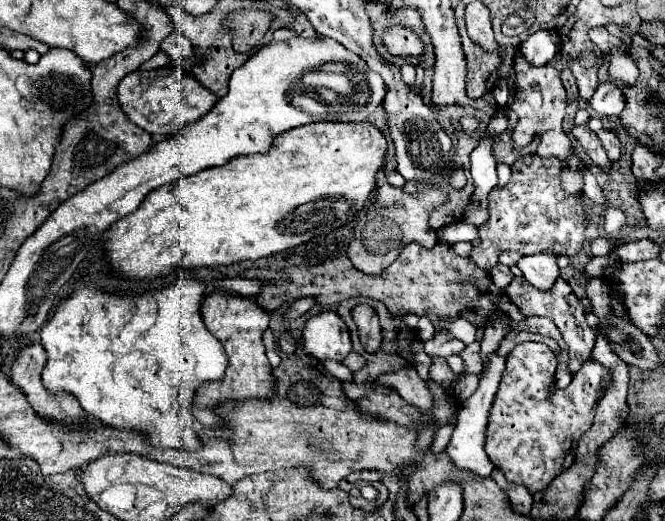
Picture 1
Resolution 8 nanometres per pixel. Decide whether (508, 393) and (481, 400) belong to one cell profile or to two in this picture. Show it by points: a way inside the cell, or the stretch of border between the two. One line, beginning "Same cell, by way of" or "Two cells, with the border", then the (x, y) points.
Two cells, with the border (496, 467), (489, 460), (484, 449), (484, 443), (486, 442), (489, 412), (495, 399), (503, 370), (505, 370), (505, 358)

